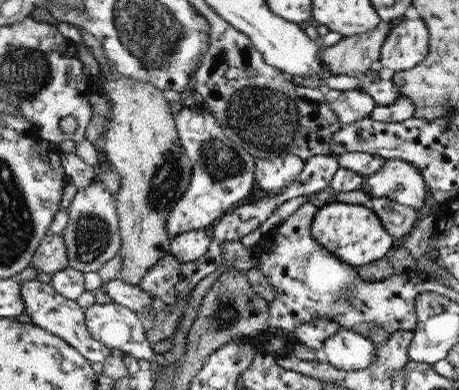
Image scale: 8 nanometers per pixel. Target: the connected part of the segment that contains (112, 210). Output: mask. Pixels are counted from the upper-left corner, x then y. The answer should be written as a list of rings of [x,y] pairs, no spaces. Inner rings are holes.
[[[99,179],[79,189],[70,208],[68,226],[63,232],[70,249],[71,267],[81,272],[99,272],[122,252],[123,234],[118,204],[117,193]]]

